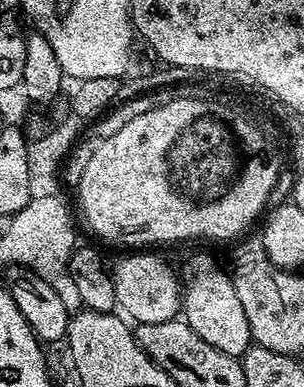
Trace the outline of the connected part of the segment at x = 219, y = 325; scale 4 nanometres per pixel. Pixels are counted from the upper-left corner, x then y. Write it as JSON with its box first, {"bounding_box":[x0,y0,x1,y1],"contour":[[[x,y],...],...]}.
{"bounding_box":[182,255,252,357],"contour":[[[194,255],[190,264],[184,271],[184,290],[182,296],[182,311],[184,322],[188,324],[208,345],[216,345],[229,355],[239,357],[245,355],[252,345],[248,319],[245,317],[244,308],[233,287],[231,276],[226,271],[218,268],[218,263],[210,255]]]}

